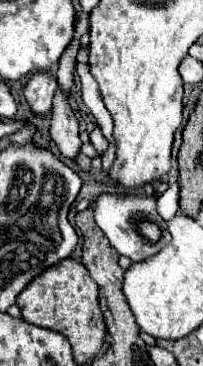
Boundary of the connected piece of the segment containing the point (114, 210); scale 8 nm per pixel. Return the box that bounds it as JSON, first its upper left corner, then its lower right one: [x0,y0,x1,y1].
[94,194,170,262]

